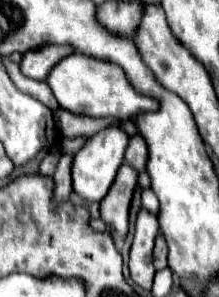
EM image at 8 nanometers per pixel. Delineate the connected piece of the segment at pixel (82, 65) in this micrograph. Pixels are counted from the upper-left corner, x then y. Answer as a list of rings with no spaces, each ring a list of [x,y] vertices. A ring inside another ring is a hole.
[[[71,54],[57,64],[51,74],[47,76],[47,84],[53,90],[53,96],[57,98],[59,106],[73,112],[83,114],[91,118],[119,118],[119,120],[133,120],[141,112],[155,112],[159,108],[157,98],[149,98],[145,94],[139,94],[131,82],[127,80],[123,68],[115,62],[85,56],[85,54]]]

